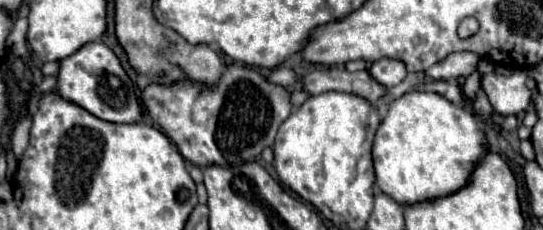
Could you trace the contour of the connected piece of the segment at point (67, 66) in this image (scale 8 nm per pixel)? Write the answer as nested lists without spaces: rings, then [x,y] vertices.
[[[90,41],[82,45],[76,53],[60,61],[58,79],[58,93],[62,99],[90,111],[98,119],[112,121],[112,123],[136,123],[140,121],[140,105],[134,93],[134,83],[122,69],[118,57],[102,43]]]

